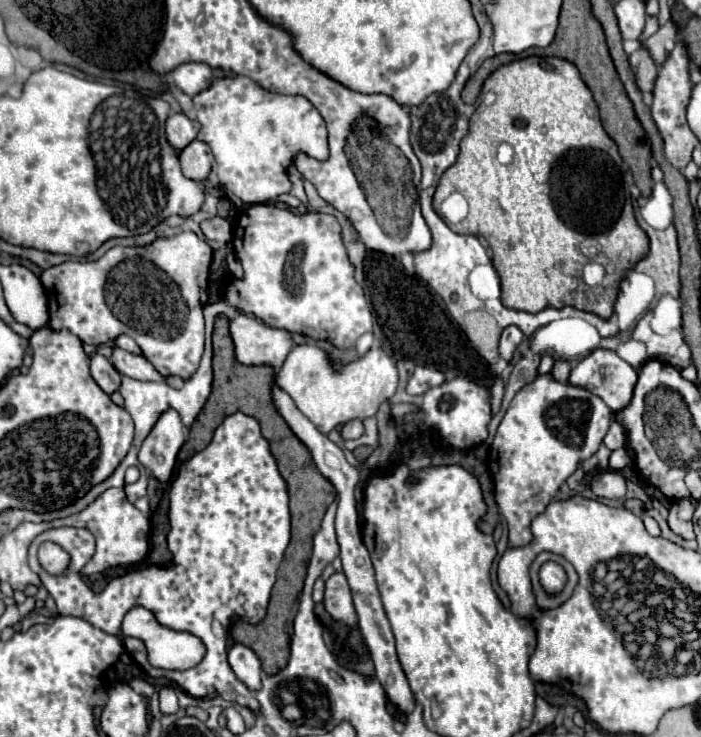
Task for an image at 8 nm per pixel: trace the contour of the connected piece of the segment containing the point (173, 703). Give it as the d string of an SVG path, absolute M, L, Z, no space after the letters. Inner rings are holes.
M163 688L159 692L159 707L163 714L175 714L179 710L179 700L173 688Z

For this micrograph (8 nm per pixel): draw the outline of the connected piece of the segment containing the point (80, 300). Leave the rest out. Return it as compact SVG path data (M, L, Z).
M181 232L173 238L157 238L147 246L115 246L95 262L65 262L53 266L41 274L49 304L47 326L51 330L69 330L83 344L91 346L113 342L117 336L127 334L141 346L145 358L157 372L187 380L199 366L203 354L203 304L207 304L207 286L197 278L197 270L203 262L211 262L211 256L213 250L203 238L195 232Z

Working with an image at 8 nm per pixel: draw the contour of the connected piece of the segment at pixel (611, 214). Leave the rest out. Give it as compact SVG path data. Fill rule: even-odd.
M531 56L513 60L511 64L497 68L485 80L479 106L469 120L469 134L461 140L457 162L439 178L433 196L433 210L439 212L453 232L473 234L487 240L493 252L493 262L491 260L489 263L493 263L501 278L501 299L483 301L487 302L489 308L495 304L503 306L503 302L507 308L535 314L543 308L573 306L577 310L609 318L614 312L621 280L641 258L649 254L649 238L637 224L631 200L623 188L623 162L617 146L603 130L597 104L581 80L579 70L561 58ZM489 92L495 96L495 100L485 104L483 100ZM503 142L511 144L515 150L513 162L507 166L499 164L497 160L497 148ZM454 214L467 214L467 218L454 224ZM587 238L593 238L601 248L597 256L607 270L601 286L587 286L581 278L583 266L591 262L591 258L581 252L581 244Z

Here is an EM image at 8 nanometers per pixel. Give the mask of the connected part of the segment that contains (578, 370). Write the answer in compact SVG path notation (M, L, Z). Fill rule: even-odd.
M597 348L589 356L581 358L571 368L571 374L569 374L569 380L567 382L571 386L579 386L579 388L589 390L591 394L599 396L613 412L619 412L619 410L623 410L631 402L633 388L635 388L635 382L637 382L637 372L627 362L623 362L615 352Z

